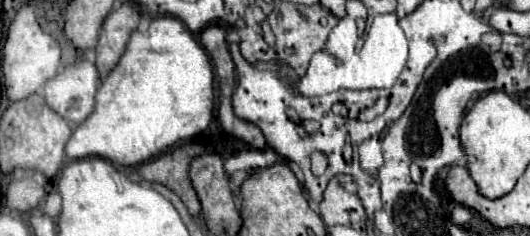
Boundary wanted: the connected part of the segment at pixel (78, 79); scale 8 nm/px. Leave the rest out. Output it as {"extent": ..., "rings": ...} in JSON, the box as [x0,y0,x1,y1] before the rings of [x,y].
{"extent":[43,61,99,123],"rings":[[[77,61],[51,77],[43,87],[47,105],[71,123],[85,121],[95,107],[99,71],[93,61]]]}

